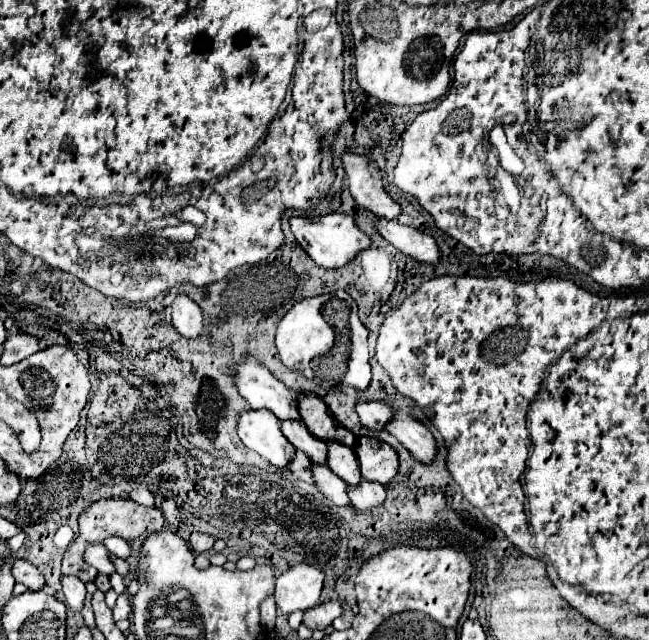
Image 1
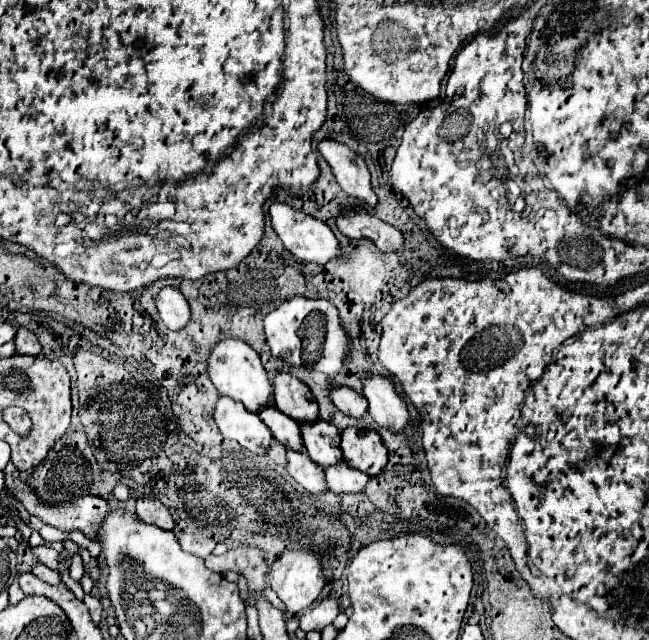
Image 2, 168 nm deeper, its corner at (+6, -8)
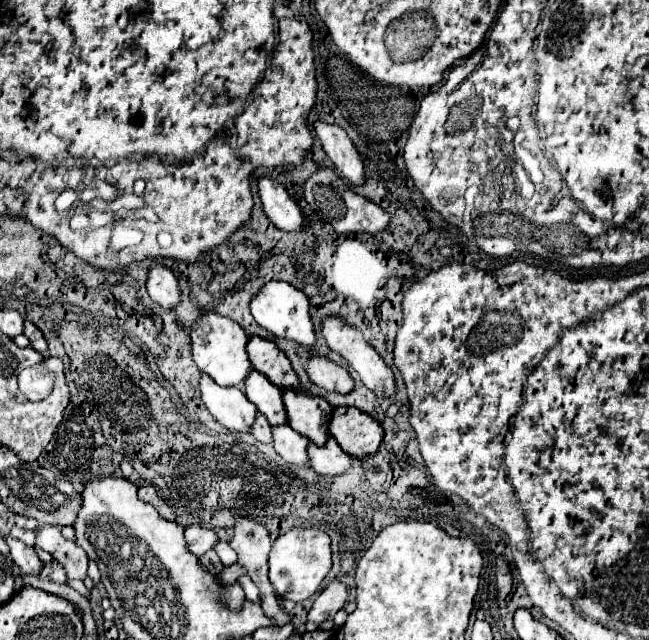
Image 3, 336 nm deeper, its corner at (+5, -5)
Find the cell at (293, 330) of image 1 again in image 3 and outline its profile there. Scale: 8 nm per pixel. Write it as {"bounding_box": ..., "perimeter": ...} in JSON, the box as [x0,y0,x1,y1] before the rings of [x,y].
{"bounding_box":[252,282,316,348],"perimeter":[[[268,282],[254,298],[252,298],[252,316],[254,320],[266,328],[274,338],[292,340],[304,348],[312,348],[316,342],[314,322],[310,316],[310,300],[304,292],[294,288],[288,282]]]}

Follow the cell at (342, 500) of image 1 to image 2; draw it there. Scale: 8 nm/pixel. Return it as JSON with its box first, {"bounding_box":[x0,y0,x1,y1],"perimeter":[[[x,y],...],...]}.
{"bounding_box":[287,449,327,493],"perimeter":[[[287,449],[287,471],[309,493],[319,493],[319,491],[327,489],[325,479],[323,479],[323,469],[317,463],[311,463],[311,459],[305,451]]]}

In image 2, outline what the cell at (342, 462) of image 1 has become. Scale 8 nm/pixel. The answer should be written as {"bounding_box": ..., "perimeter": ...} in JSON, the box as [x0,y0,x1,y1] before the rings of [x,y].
{"bounding_box":[299,419,343,467],"perimeter":[[[317,419],[315,423],[299,423],[303,447],[309,453],[309,457],[319,463],[321,467],[337,465],[343,461],[341,453],[341,437],[339,429],[323,419]]]}

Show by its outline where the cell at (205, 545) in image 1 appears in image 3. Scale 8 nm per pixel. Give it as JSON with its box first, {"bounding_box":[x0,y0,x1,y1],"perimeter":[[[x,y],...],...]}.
{"bounding_box":[186,524,218,558],"perimeter":[[[194,524],[194,526],[186,528],[186,542],[188,542],[188,550],[200,558],[208,550],[212,550],[212,546],[218,542],[218,536],[212,530]]]}

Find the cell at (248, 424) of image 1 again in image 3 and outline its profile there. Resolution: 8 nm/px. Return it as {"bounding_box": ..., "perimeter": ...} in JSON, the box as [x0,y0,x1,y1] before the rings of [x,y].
{"bounding_box":[200,374,258,432],"perimeter":[[[202,374],[200,392],[202,402],[222,426],[232,432],[252,432],[258,410],[240,388],[222,388],[210,376]]]}

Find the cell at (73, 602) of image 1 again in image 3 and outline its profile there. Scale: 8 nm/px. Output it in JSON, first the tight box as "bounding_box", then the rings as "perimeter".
{"bounding_box":[6,538,44,576],"perimeter":[[[6,538],[6,542],[10,546],[10,556],[22,574],[36,576],[44,570],[44,562],[38,558],[38,554],[32,546],[26,546],[24,542],[14,540],[14,538]]]}

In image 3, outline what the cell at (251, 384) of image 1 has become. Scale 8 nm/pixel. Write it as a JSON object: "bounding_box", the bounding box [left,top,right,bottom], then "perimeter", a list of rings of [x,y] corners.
{"bounding_box":[190,314,252,388],"perimeter":[[[206,314],[198,318],[198,322],[192,326],[190,338],[192,338],[194,362],[204,374],[208,374],[220,386],[244,388],[248,374],[252,372],[252,362],[246,350],[248,334],[234,320],[218,316],[218,314]]]}

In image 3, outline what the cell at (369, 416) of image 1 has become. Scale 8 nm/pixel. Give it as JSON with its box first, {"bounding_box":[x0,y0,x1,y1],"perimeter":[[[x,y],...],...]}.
{"bounding_box":[306,356,354,394],"perimeter":[[[312,356],[310,362],[306,364],[306,372],[310,376],[310,380],[328,390],[328,392],[338,392],[338,394],[348,394],[354,390],[354,380],[352,376],[336,366],[334,362],[326,360],[326,358],[320,358],[320,356]]]}

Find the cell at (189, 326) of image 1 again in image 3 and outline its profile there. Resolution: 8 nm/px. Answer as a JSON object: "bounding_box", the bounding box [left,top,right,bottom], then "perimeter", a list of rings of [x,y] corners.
{"bounding_box":[146,266,182,310],"perimeter":[[[164,266],[150,268],[146,288],[148,288],[150,298],[156,304],[160,304],[162,308],[172,310],[172,308],[176,308],[180,304],[182,292],[178,288],[178,278],[168,268],[164,268]]]}

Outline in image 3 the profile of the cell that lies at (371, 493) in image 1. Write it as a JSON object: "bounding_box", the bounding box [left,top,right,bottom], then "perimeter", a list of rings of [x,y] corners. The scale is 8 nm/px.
{"bounding_box":[308,436,352,476],"perimeter":[[[332,436],[328,438],[328,444],[324,448],[314,446],[312,442],[308,444],[308,452],[310,452],[310,460],[312,460],[312,468],[320,474],[320,476],[340,476],[346,474],[352,468],[352,456],[348,456],[338,444],[336,440],[332,440]]]}

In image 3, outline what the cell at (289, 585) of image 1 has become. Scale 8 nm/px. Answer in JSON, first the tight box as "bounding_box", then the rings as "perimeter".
{"bounding_box":[270,528,330,602],"perimeter":[[[294,528],[280,536],[270,550],[270,582],[282,598],[292,602],[302,602],[318,592],[330,566],[330,538],[318,528]]]}

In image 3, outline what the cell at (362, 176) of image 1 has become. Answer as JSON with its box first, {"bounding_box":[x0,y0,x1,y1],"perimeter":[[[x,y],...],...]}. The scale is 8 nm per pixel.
{"bounding_box":[314,122,366,186],"perimeter":[[[316,122],[314,124],[316,136],[322,142],[324,152],[332,160],[336,172],[350,184],[362,186],[366,176],[364,176],[364,162],[352,144],[352,140],[346,136],[346,132],[340,126]]]}

